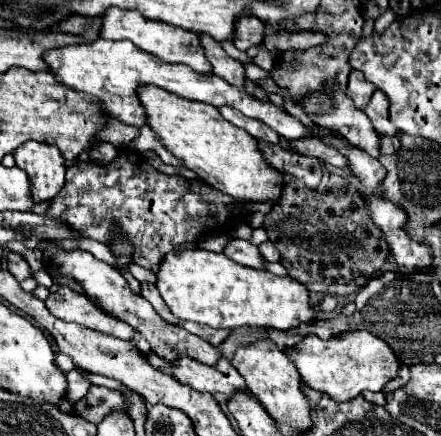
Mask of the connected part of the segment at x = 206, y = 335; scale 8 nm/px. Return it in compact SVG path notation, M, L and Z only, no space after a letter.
M183 321L181 323L183 329L187 329L189 333L197 333L203 341L211 343L211 345L219 345L223 343L223 339L229 335L229 329L209 329L207 325L197 325L197 323L189 323L189 321Z

